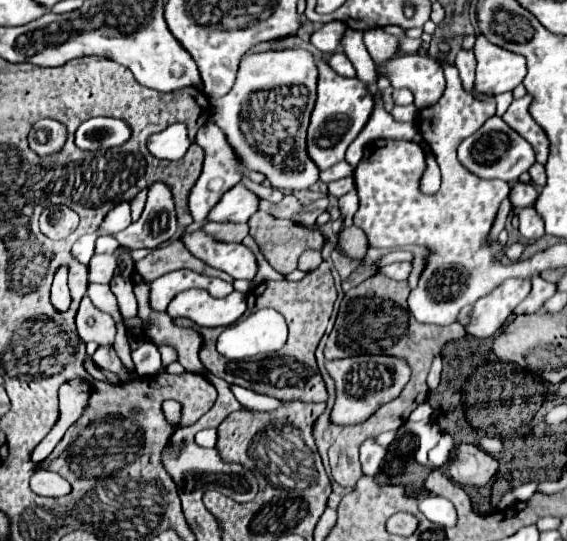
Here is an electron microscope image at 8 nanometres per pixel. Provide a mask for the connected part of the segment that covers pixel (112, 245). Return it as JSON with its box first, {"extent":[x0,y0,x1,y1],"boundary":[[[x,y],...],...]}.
{"extent":[95,236,118,254],"boundary":[[[103,236],[99,237],[96,240],[96,247],[95,247],[95,253],[96,254],[112,254],[112,251],[114,251],[118,247],[118,241],[110,236]]]}

